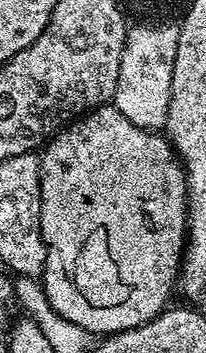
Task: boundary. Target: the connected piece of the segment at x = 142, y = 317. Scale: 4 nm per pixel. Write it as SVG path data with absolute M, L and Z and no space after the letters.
M107 105L98 107L89 115L75 119L73 123L63 127L45 144L40 158L40 229L46 246L46 263L42 266L40 282L54 312L64 317L64 321L80 325L80 329L91 336L105 337L144 325L167 310L171 302L170 290L173 292L178 282L182 253L186 245L186 172L182 170L182 161L175 155L165 134L140 129L132 125L132 121L124 117L124 113L120 113L113 105Z

